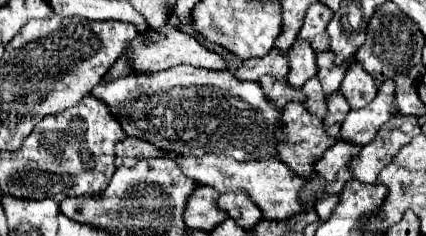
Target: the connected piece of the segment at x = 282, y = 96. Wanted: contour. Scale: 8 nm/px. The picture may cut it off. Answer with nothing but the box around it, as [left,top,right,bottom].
[258,77,302,107]

